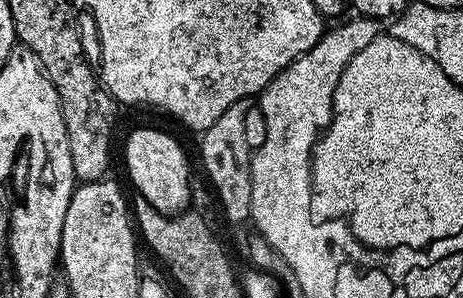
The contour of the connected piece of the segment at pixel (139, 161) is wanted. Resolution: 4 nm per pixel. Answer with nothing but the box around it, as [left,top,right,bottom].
[124,129,192,215]

